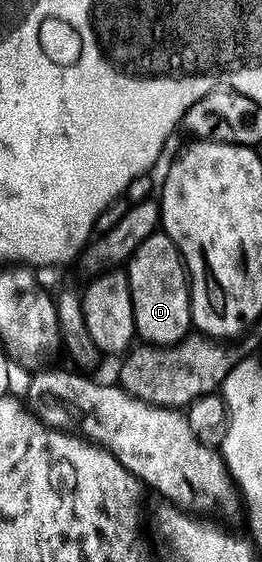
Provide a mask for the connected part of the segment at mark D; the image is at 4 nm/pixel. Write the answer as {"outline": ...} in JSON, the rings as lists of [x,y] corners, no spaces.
{"outline":[[[150,234],[133,251],[125,263],[133,300],[135,333],[144,343],[153,346],[171,346],[179,342],[192,329],[191,291],[183,265],[183,257],[167,234]]]}

